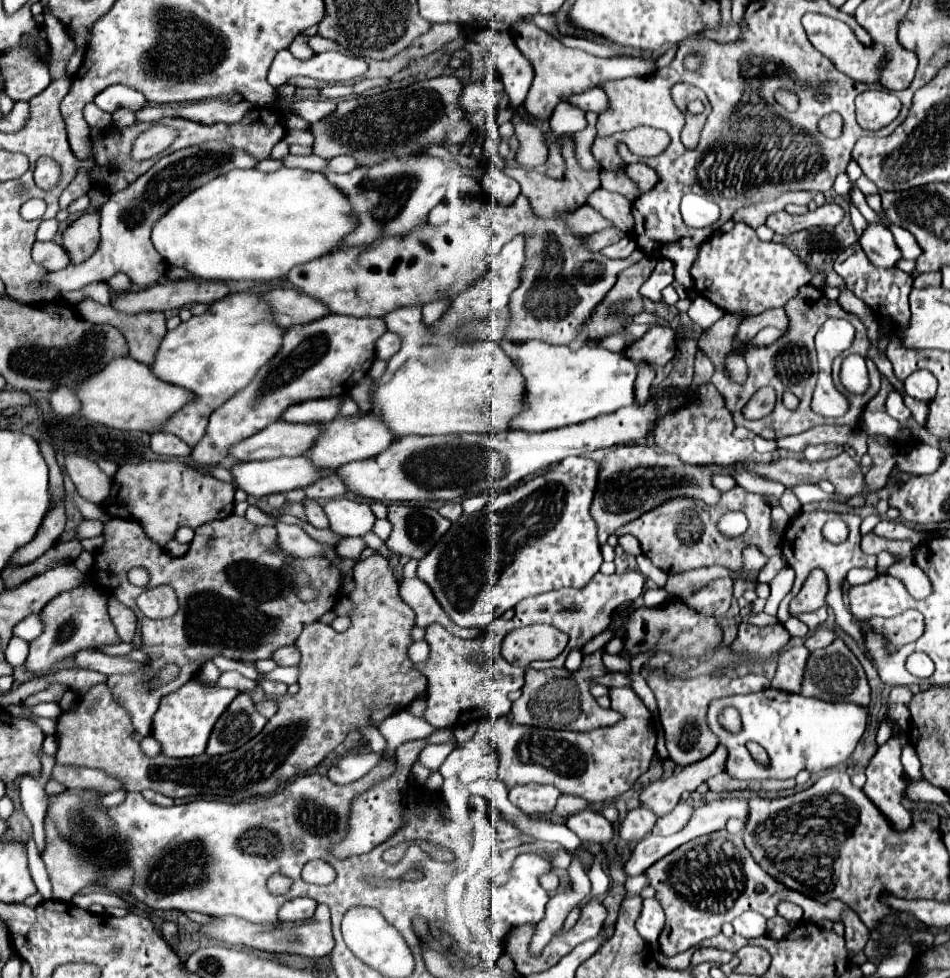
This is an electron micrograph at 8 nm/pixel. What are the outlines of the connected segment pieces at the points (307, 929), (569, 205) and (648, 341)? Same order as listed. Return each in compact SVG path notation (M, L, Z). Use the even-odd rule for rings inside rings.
M317 905L314 917L304 923L276 923L276 925L262 925L262 923L250 923L240 917L214 917L210 923L200 925L200 935L226 943L226 945L238 945L238 947L252 947L268 953L292 953L292 955L304 955L304 957L326 957L334 949L334 937L330 929L330 911L326 905Z
M564 137L562 139L562 155L566 159L566 175L562 179L550 179L548 175L544 173L538 173L538 171L530 171L530 169L524 169L524 167L510 167L510 177L514 177L520 187L522 187L522 195L528 199L532 211L534 211L534 217L538 219L554 219L554 217L562 217L562 215L570 215L570 211L574 213L576 209L580 209L588 195L598 189L600 185L600 175L598 171L584 171L580 169L578 161L574 159L574 143L570 137Z
M652 327L642 339L636 339L624 353L636 361L650 361L656 365L668 363L678 349L678 331L672 327Z

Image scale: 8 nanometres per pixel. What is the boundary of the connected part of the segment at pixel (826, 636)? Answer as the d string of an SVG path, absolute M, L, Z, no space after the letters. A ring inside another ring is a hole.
M820 627L820 629L816 629L808 639L806 639L806 647L810 649L810 651L814 651L814 649L824 649L824 647L828 647L830 643L834 643L838 639L838 633L834 631L834 629L830 629L830 627Z

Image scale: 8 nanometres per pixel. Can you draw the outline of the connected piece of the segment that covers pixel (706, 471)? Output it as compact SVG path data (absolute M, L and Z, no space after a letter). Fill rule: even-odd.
M618 447L606 451L600 461L598 485L590 507L590 515L598 525L598 541L606 543L618 527L676 497L690 497L706 505L716 505L722 491L712 485L712 477L714 471L710 471L710 465L690 465L680 461L678 455L662 453L652 447Z

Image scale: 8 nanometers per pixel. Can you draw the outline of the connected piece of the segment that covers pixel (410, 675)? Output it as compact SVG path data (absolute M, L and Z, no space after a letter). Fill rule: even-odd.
M372 555L368 559L360 559L354 565L354 581L356 589L350 595L356 611L351 616L348 631L336 633L328 625L306 625L294 647L300 651L300 675L298 685L300 693L296 697L276 699L280 709L268 720L266 727L250 739L250 743L242 745L238 751L210 757L206 753L194 759L174 759L174 757L148 757L140 749L140 741L134 737L134 727L130 721L130 713L116 703L112 689L102 683L90 687L84 695L76 699L76 707L72 711L62 711L56 727L56 763L60 765L78 765L78 767L94 767L104 771L106 775L118 779L124 791L144 791L152 789L172 799L180 797L228 797L232 801L242 801L254 795L270 795L284 781L292 779L298 773L306 773L320 765L344 739L350 731L360 727L378 727L386 717L406 709L412 701L426 693L426 677L414 671L410 659L406 657L408 647L412 645L410 629L414 627L414 611L410 605L402 601L398 595L398 581L394 571L382 555Z

